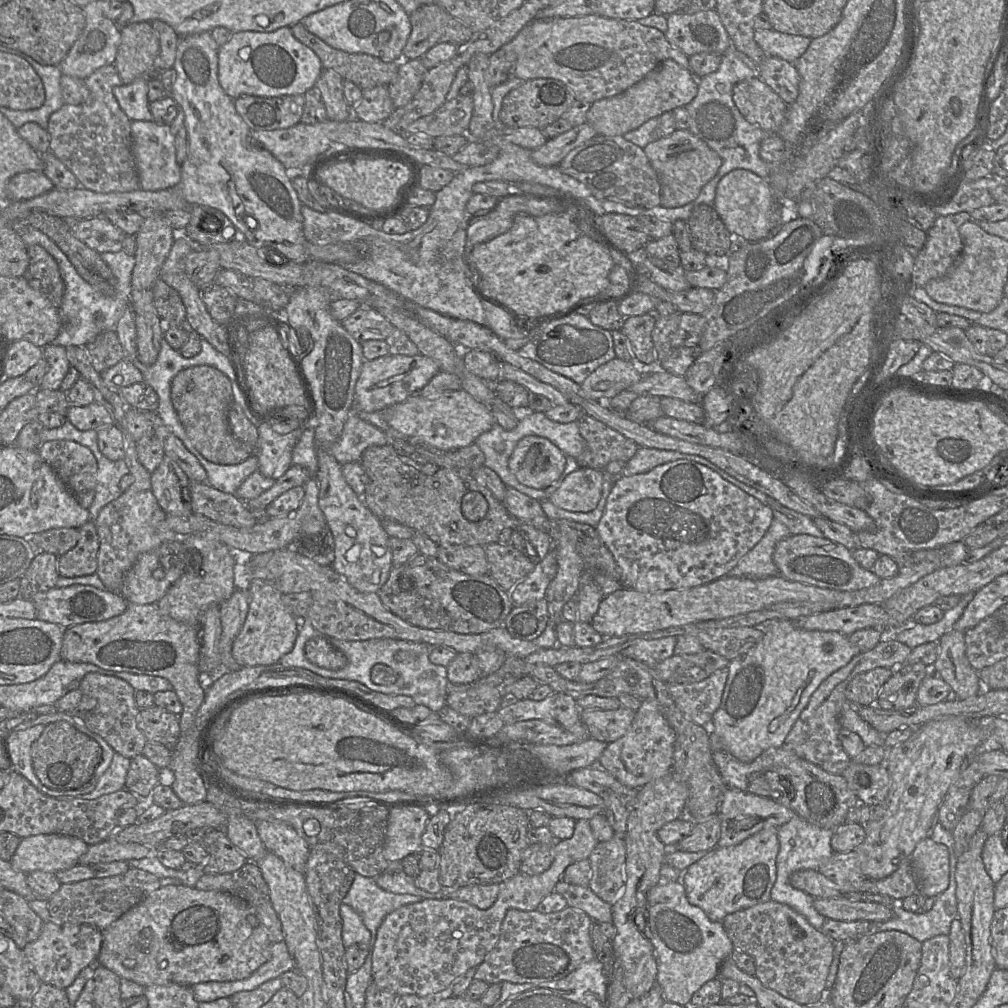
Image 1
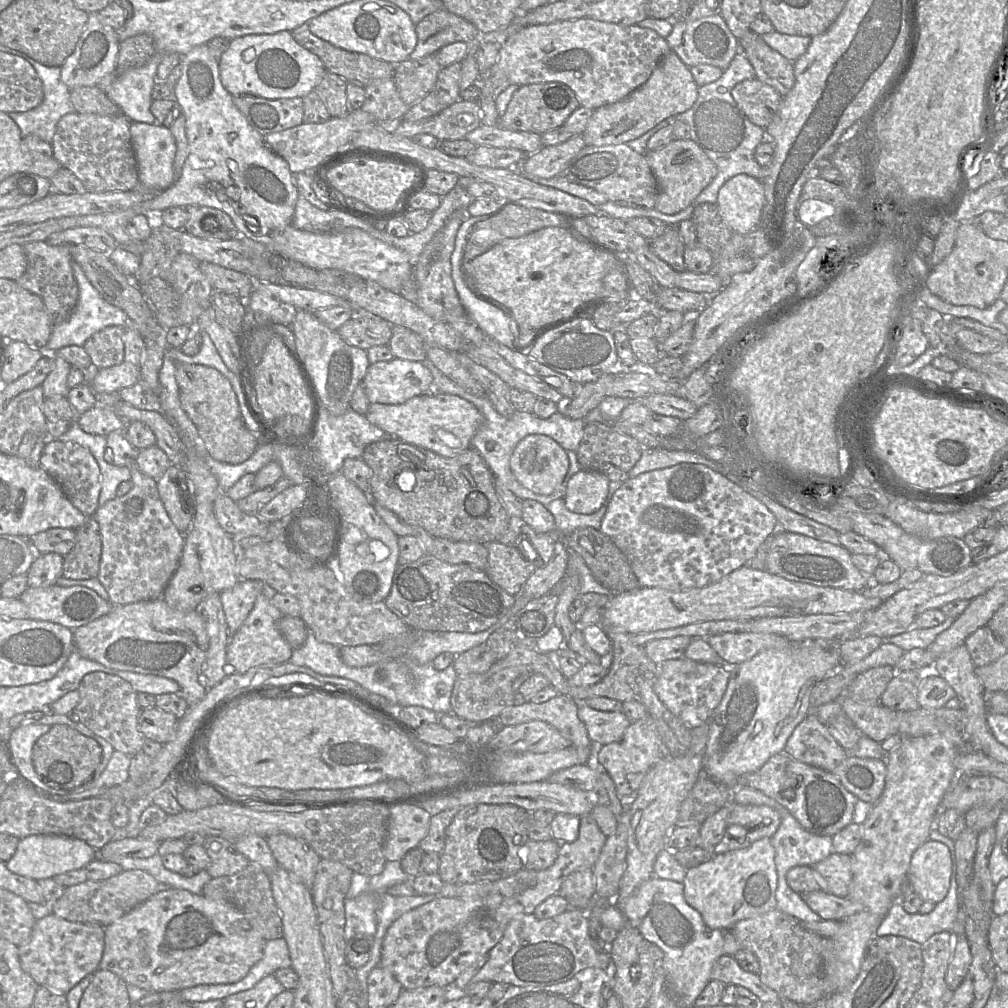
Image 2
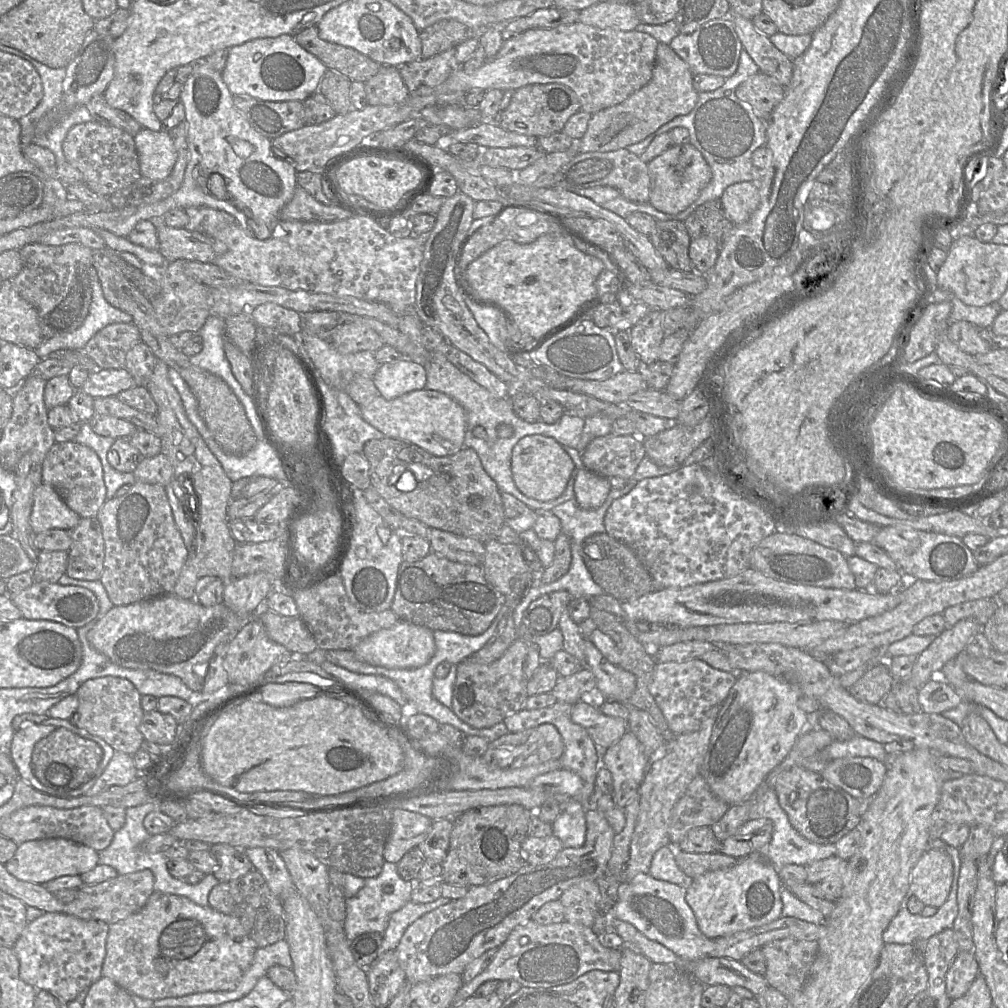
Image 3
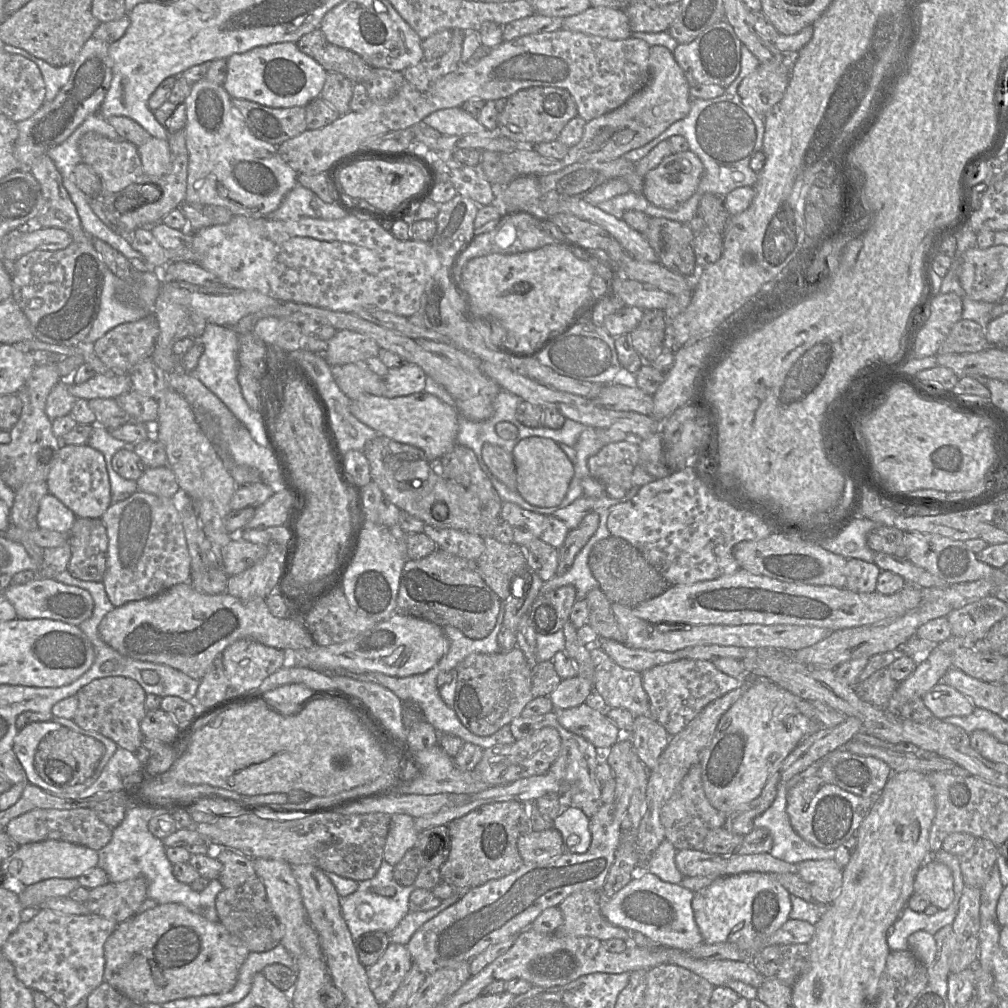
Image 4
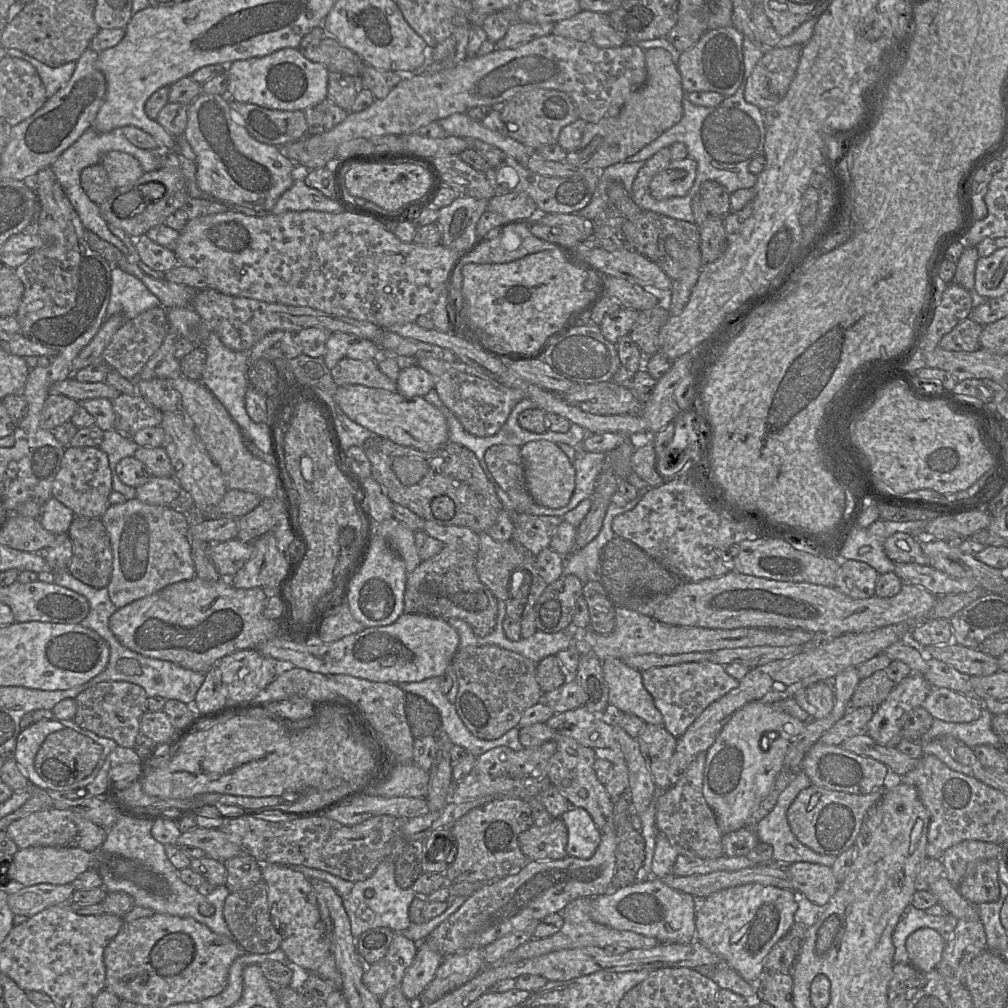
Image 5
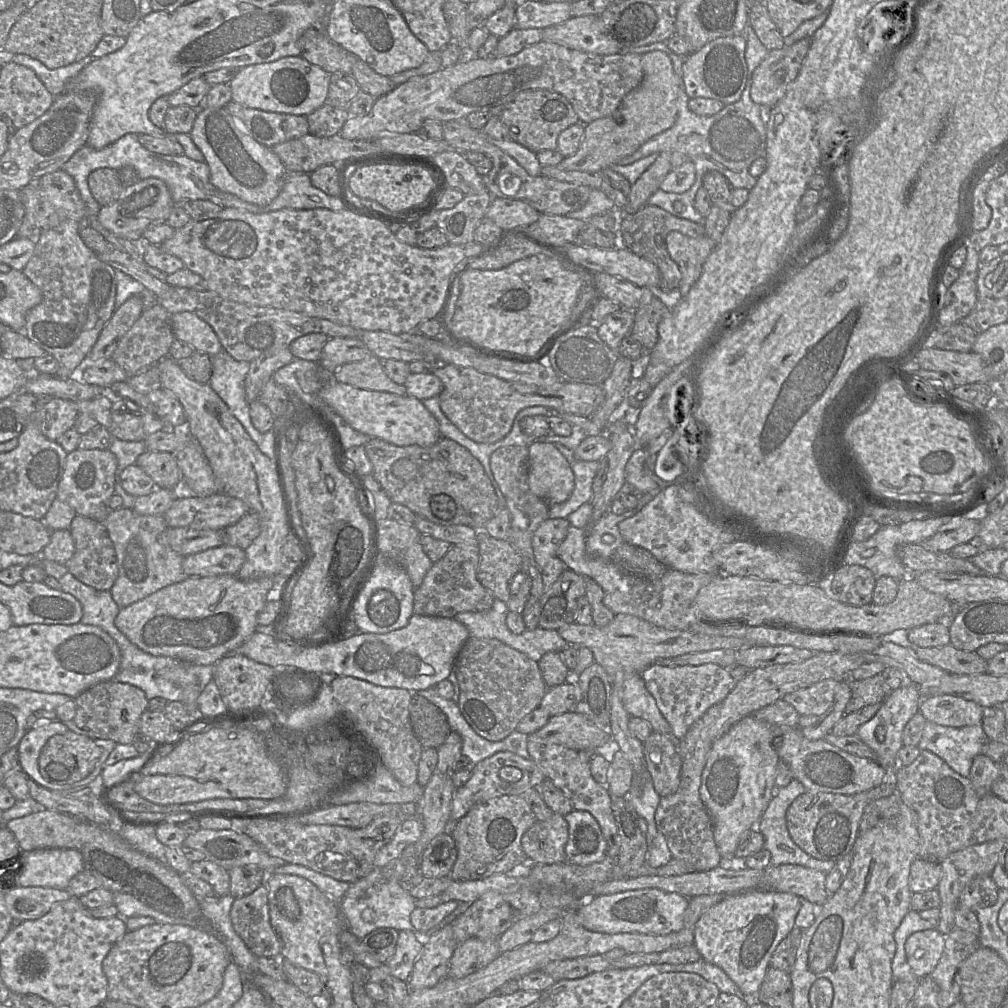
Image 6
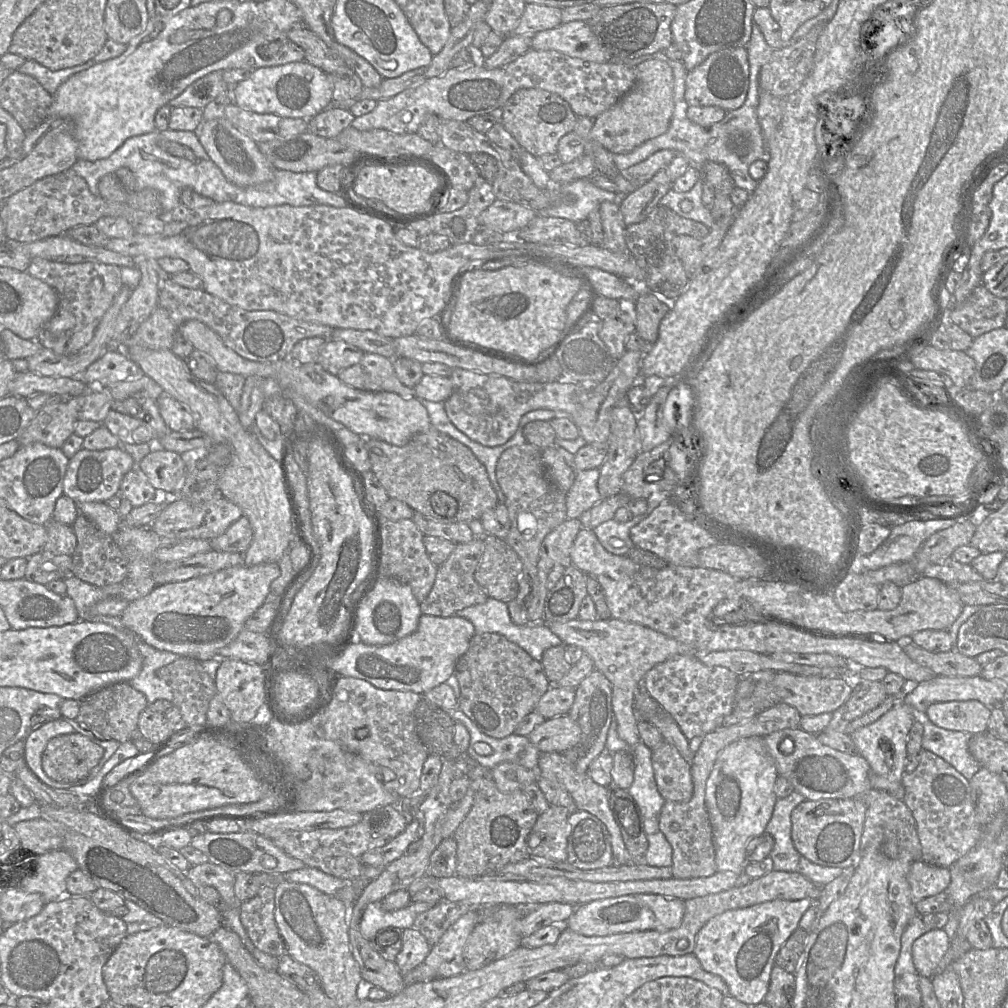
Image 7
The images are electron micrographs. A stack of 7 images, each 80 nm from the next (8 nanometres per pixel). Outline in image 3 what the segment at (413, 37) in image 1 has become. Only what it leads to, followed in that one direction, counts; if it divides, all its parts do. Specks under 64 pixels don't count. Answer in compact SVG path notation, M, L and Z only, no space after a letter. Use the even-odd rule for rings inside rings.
M439 20L419 32L420 59L428 59L450 48L455 48L474 35L477 34L472 29L457 20Z

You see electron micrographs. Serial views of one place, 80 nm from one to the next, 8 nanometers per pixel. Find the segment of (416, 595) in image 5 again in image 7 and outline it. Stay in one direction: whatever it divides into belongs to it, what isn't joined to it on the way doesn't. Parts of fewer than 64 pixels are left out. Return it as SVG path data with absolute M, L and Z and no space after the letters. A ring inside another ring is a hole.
M475 537L468 543L456 544L446 561L437 567L433 587L425 600L420 603L421 613L437 617L450 617L464 608L486 602L489 597L475 580L475 571L483 552L482 537Z

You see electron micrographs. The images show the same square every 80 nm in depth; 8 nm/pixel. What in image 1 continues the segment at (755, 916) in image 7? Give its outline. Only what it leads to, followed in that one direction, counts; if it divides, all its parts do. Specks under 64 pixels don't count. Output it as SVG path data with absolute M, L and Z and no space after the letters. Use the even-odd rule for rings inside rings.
M772 826L762 829L734 846L715 847L703 858L690 865L681 877L689 903L701 908L710 920L722 922L728 914L771 900L771 889L777 876L778 828Z

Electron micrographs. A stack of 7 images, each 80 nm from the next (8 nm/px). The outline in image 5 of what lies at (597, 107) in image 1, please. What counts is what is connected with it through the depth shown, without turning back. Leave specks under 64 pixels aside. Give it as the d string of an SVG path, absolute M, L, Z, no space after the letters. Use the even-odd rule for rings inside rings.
M649 48L645 51L645 65L645 84L628 96L617 116L586 124L580 145L567 152L566 161L569 164L578 167L579 170L602 171L636 154L681 120L685 91L671 54L663 48Z

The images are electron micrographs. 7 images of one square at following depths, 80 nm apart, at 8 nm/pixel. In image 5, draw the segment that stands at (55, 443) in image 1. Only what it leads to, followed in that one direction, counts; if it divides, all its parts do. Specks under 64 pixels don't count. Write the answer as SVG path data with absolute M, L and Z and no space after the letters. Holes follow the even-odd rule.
M66 447L61 467L55 476L52 496L75 515L101 519L110 506L109 496L113 491L112 473L108 456L98 447Z

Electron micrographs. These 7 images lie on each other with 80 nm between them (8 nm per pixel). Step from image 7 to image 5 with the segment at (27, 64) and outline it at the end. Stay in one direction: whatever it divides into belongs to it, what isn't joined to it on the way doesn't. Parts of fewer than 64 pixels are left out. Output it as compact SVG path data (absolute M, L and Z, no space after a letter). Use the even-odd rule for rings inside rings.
M6 50L7 56L13 56L16 58L23 59L32 64L36 68L44 84L47 98L52 97L58 90L66 86L76 68L75 61L68 62L59 67L50 67L20 50Z

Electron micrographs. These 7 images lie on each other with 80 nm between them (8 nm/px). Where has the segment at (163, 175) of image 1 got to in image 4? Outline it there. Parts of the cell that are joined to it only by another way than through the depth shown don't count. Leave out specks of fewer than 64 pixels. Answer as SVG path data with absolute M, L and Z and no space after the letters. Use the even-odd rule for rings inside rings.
M151 137L137 149L143 167L143 174L161 177L169 172L171 152L168 140Z

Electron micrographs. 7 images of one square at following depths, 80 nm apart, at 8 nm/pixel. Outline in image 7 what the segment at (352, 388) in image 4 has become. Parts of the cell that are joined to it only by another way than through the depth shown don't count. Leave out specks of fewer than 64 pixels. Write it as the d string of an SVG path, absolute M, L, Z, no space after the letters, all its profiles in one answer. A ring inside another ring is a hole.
M365 353L357 364L342 370L337 377L361 391L393 392L403 398L415 397L414 388L405 386L397 378L393 360L379 354Z

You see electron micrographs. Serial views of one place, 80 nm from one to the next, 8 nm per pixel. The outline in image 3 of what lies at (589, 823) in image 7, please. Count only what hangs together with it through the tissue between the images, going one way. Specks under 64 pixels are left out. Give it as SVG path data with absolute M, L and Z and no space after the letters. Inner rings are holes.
M574 799L568 800L561 804L561 812L551 823L553 835L556 836L563 844L563 848L579 848L584 845L586 840L586 807Z

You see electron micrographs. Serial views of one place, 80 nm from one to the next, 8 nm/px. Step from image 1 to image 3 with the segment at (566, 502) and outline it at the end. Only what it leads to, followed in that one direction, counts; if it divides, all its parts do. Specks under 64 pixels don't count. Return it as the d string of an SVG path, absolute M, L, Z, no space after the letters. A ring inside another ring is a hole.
M583 468L575 478L574 498L580 508L593 510L605 502L611 489L609 478Z

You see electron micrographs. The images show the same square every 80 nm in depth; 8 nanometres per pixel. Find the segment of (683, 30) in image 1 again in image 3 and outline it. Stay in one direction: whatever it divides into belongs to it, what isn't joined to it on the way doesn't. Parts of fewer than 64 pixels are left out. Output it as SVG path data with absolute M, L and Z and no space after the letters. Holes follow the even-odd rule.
M729 17L711 20L692 34L678 34L669 44L671 49L689 66L693 75L707 74L725 79L738 68L742 44Z

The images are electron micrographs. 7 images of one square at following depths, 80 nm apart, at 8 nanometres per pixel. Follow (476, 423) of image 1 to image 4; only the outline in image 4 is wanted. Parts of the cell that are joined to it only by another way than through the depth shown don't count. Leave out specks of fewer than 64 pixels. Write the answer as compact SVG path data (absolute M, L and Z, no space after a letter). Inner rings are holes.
M425 391L394 398L362 395L351 401L350 411L360 422L381 435L414 446L429 458L441 457L457 445L459 411Z

